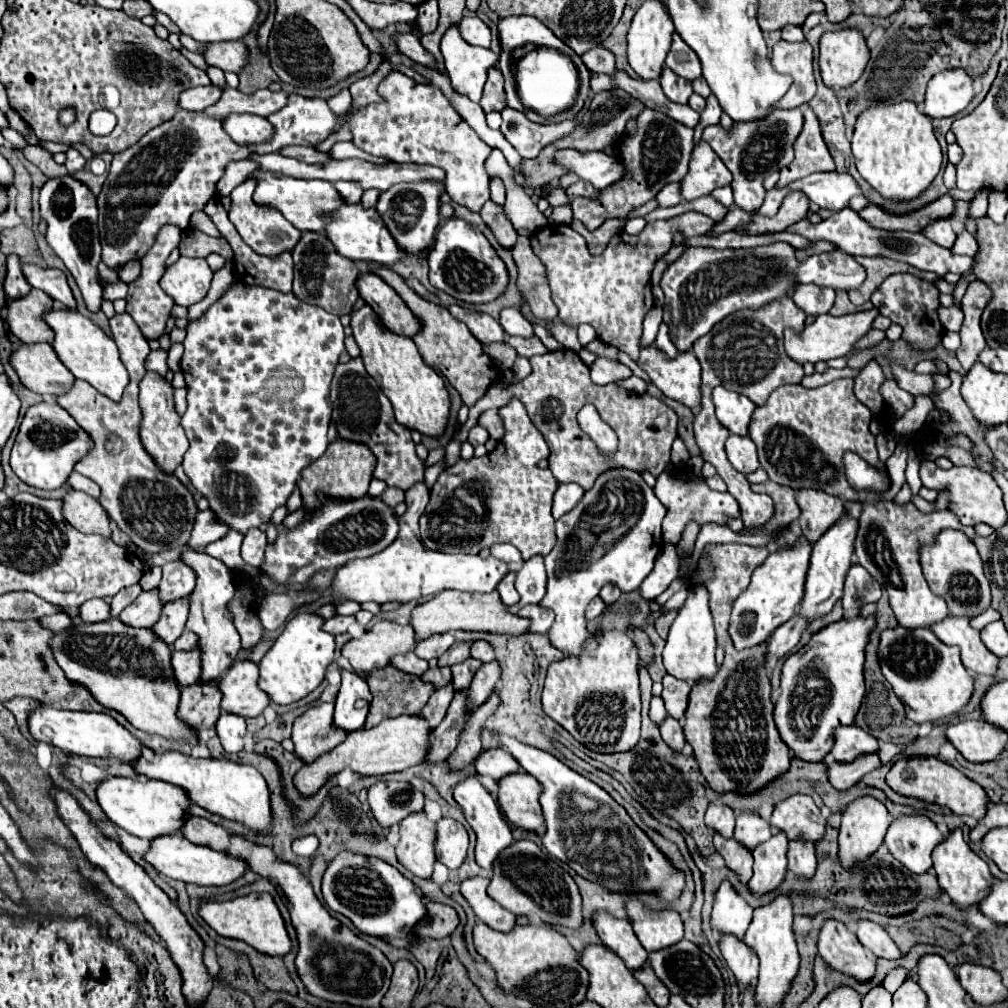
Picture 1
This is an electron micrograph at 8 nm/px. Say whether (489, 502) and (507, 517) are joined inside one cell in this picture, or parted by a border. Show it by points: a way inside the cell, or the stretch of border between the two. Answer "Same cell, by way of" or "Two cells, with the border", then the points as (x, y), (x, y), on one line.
Same cell, by way of (504, 518)

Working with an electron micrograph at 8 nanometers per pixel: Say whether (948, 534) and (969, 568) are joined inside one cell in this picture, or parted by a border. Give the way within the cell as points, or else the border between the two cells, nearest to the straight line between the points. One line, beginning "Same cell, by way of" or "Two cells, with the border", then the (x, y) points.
Same cell, by way of (949, 555)

